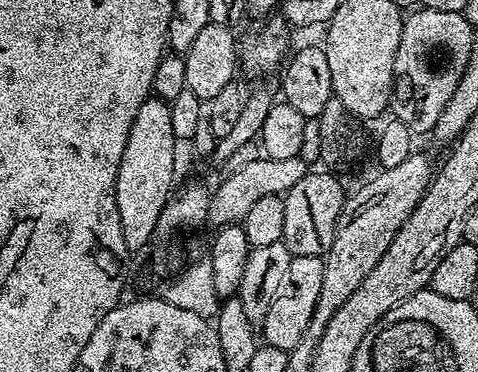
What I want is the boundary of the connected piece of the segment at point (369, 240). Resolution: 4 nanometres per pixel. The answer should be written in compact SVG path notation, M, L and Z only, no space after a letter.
M420 153L411 154L407 157L407 161L402 161L394 167L378 170L378 172L370 183L363 184L354 195L352 192L346 198L345 207L341 211L335 229L335 237L331 241L331 249L323 257L325 261L323 285L319 289L319 301L315 301L315 319L311 319L313 323L319 321L321 336L323 329L327 327L327 321L331 321L331 317L335 315L335 309L339 309L339 305L343 305L343 301L347 301L347 297L351 297L351 293L355 293L355 289L359 289L359 285L363 285L363 277L367 277L367 273L371 273L371 269L375 269L375 265L379 265L379 257L383 257L383 253L387 253L391 241L395 241L395 233L399 233L399 229L405 224L407 217L411 217L415 205L419 205L419 201L429 188L431 167L429 171L429 163Z

